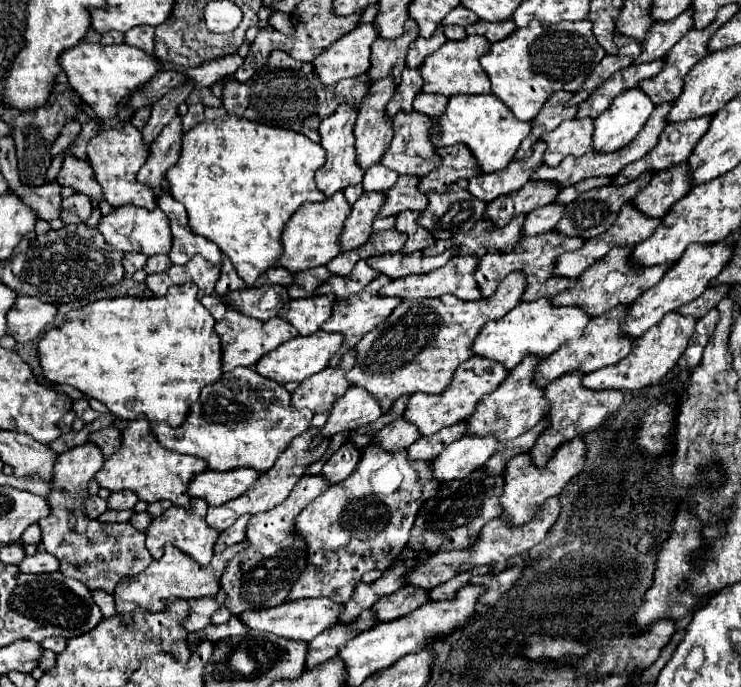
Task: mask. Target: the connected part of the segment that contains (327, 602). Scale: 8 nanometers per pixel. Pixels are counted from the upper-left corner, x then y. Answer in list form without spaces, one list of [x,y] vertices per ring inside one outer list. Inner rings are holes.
[[[318,597],[318,599],[296,599],[296,601],[286,601],[280,607],[270,607],[270,609],[258,609],[258,611],[244,611],[240,619],[256,631],[266,631],[274,633],[280,637],[290,637],[290,639],[304,639],[312,641],[316,635],[322,631],[334,627],[340,623],[340,611],[342,603],[336,603],[328,597]]]

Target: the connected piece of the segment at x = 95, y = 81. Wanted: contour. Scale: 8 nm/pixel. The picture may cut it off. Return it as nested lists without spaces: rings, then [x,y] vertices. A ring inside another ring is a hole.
[[[80,43],[68,49],[60,57],[60,65],[68,75],[70,87],[82,97],[82,101],[96,113],[102,129],[120,129],[132,121],[134,109],[130,107],[132,95],[140,91],[154,75],[162,71],[160,61],[154,55],[140,51],[138,47],[102,45],[102,43]]]

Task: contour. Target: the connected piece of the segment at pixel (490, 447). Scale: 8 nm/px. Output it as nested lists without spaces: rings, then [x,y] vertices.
[[[464,435],[456,443],[450,443],[436,459],[434,473],[440,481],[462,479],[476,467],[482,467],[498,447],[498,439],[492,435]]]

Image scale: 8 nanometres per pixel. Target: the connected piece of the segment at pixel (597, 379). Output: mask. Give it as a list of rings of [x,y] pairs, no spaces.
[[[670,311],[668,315],[664,315],[664,319],[648,329],[644,333],[644,337],[638,337],[634,343],[634,349],[628,357],[624,357],[622,361],[618,361],[616,365],[598,369],[588,373],[582,383],[588,389],[620,389],[620,391],[634,391],[634,389],[642,389],[648,385],[656,385],[660,383],[662,377],[666,377],[678,363],[678,359],[684,355],[688,343],[690,343],[690,335],[694,335],[694,327],[696,327],[696,317],[692,315],[680,315],[676,311]]]

